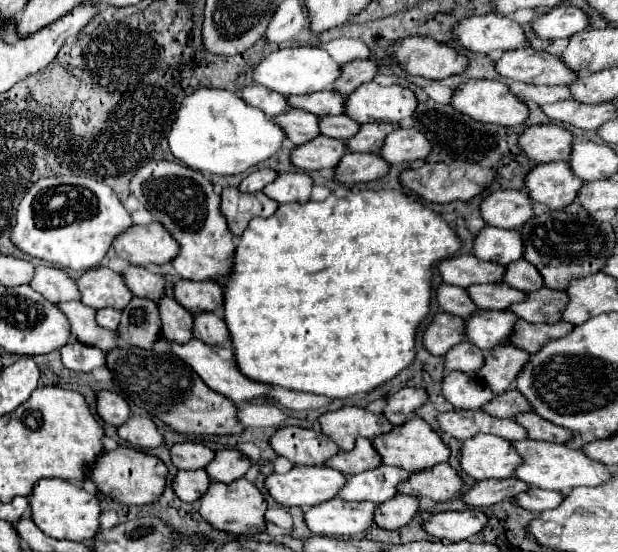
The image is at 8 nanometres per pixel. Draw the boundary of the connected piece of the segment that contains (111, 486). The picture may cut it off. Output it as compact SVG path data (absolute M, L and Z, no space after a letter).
M119 447L115 451L105 451L101 457L97 457L91 479L97 483L99 491L103 491L107 497L125 503L125 505L149 505L159 501L159 497L165 491L167 481L167 467L163 461L159 461L155 455L141 451L141 449L129 449Z

